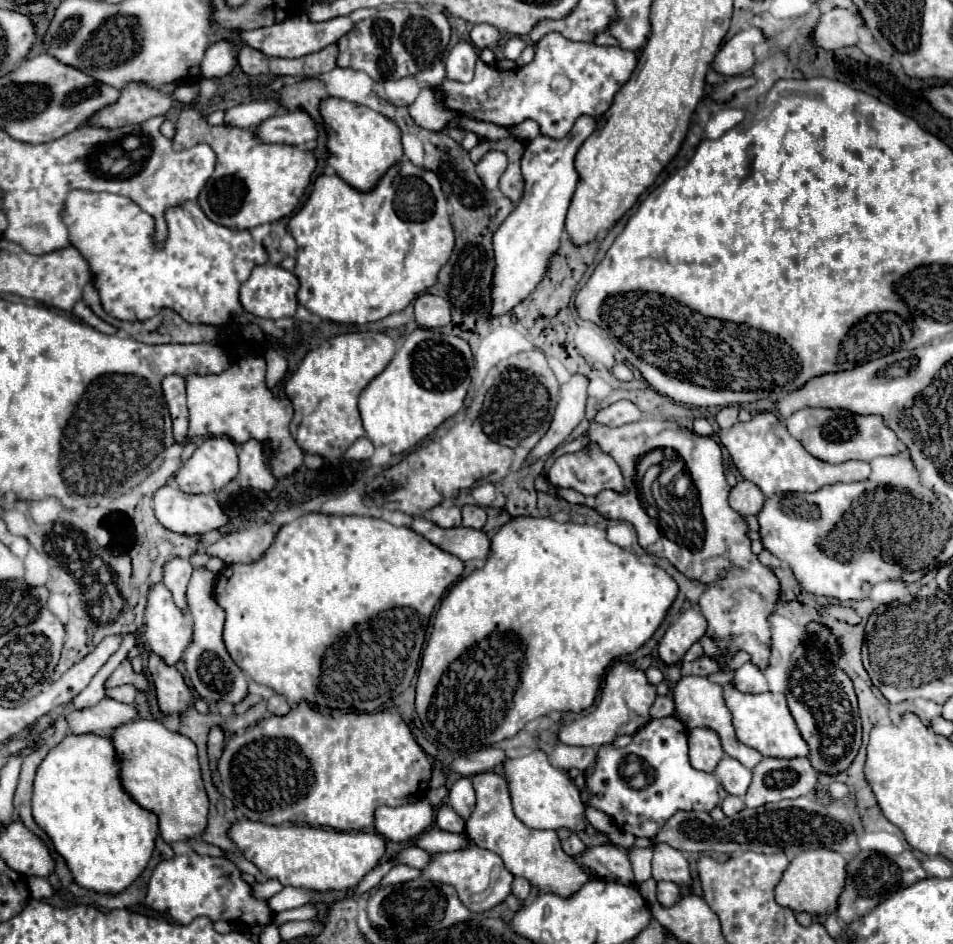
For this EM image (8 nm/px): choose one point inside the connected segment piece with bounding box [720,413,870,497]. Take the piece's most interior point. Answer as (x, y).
(763, 451)

